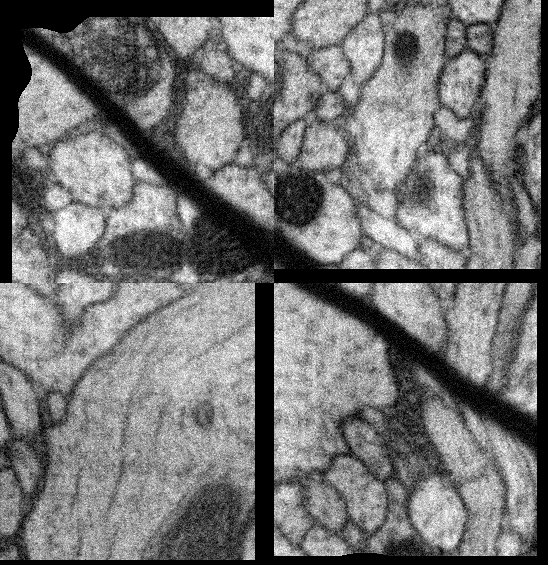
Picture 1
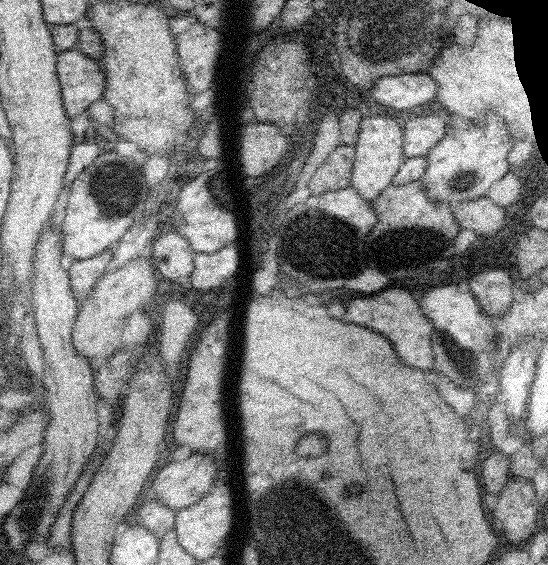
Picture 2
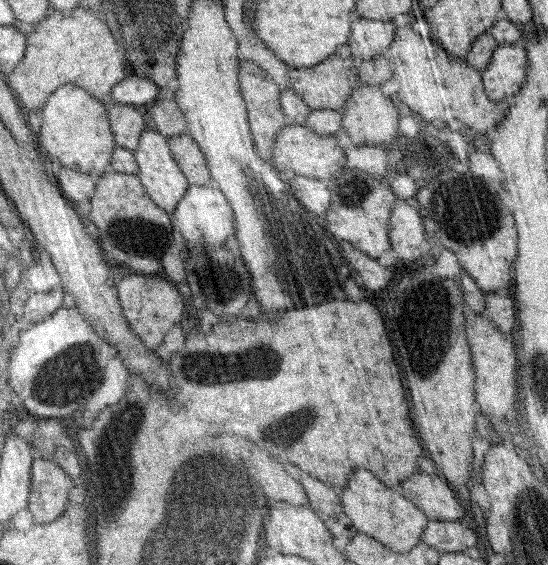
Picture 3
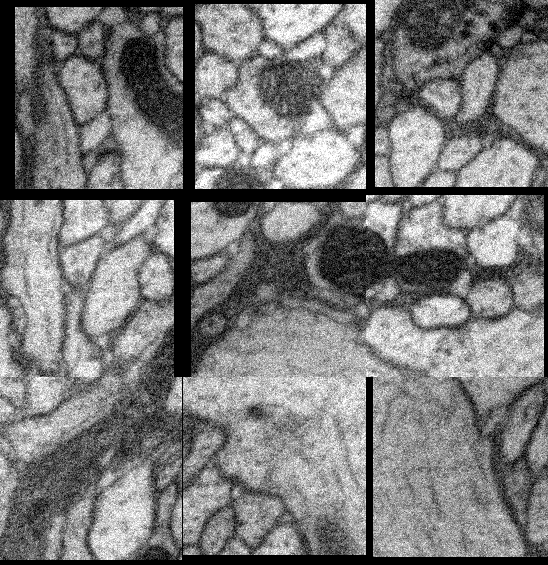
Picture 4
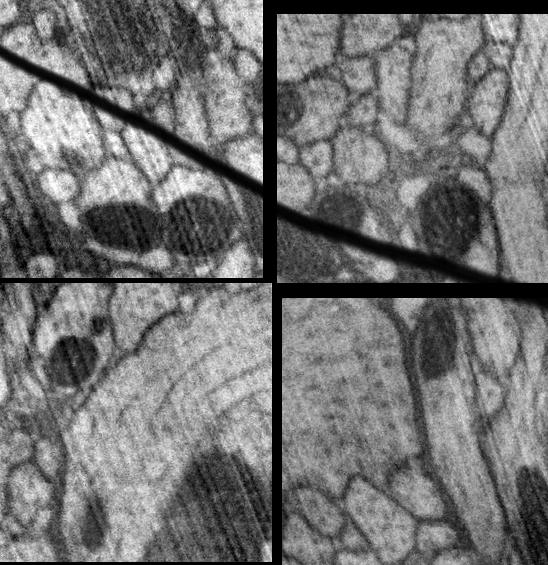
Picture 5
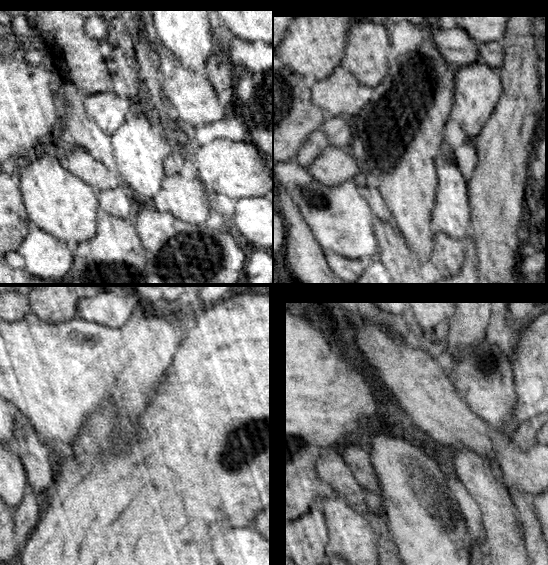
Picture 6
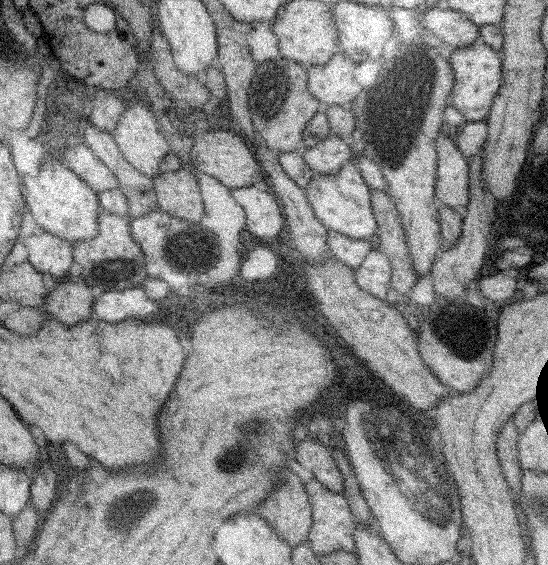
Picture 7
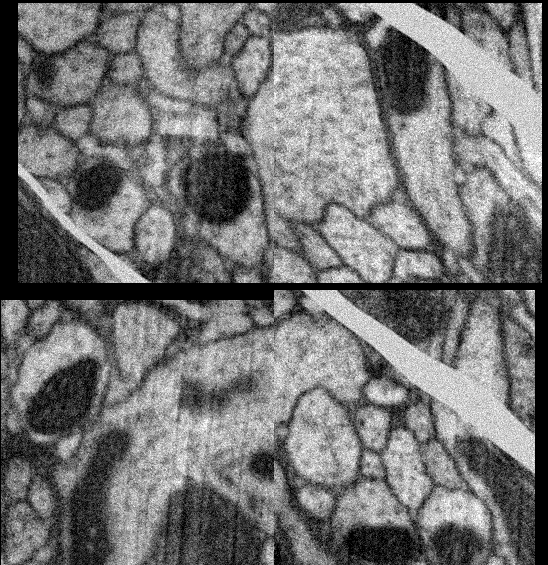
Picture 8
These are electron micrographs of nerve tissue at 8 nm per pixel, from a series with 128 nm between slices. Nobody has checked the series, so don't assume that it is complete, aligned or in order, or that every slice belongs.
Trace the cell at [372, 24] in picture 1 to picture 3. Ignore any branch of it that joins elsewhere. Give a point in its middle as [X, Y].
[439, 89]

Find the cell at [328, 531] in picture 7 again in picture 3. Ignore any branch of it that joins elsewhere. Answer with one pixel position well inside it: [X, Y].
[381, 512]

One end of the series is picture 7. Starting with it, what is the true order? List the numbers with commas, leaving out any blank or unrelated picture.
7, 6, 4, 1, 2, 5, 8, 3

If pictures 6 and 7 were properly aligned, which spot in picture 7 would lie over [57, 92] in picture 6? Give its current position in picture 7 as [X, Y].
[59, 82]

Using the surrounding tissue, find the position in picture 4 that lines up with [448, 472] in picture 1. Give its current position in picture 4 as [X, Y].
[104, 498]

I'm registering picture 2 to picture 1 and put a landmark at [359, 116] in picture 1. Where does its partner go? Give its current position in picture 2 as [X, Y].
[200, 114]

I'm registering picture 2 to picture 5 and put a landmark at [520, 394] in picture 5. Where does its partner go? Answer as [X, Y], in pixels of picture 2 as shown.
[64, 396]

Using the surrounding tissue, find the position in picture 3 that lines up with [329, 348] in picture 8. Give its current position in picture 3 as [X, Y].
[74, 52]

